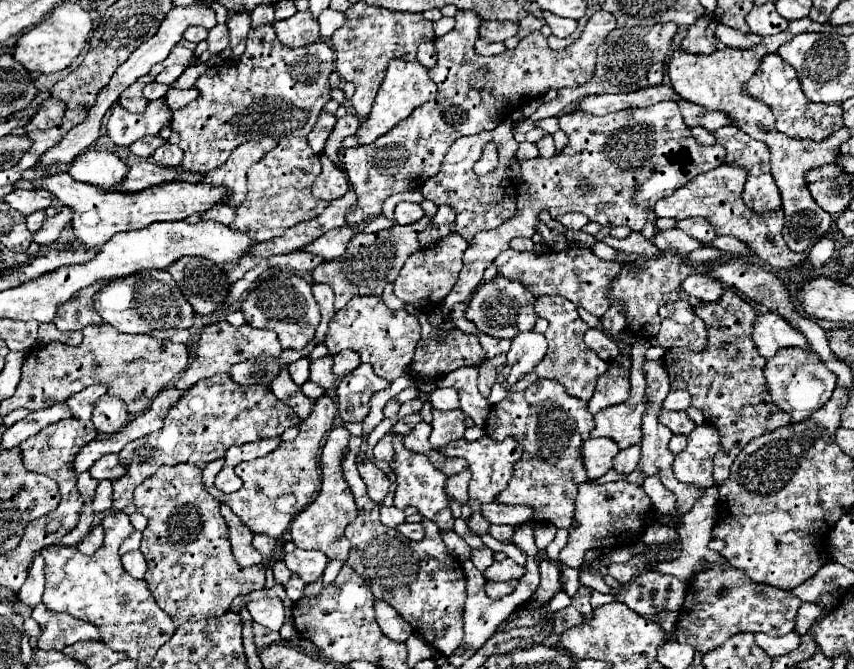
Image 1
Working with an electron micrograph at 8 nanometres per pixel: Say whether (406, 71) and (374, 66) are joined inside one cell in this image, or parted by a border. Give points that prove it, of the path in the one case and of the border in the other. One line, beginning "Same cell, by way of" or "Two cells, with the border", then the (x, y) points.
Two cells, with the border (361, 120), (367, 118), (371, 113), (373, 102), (375, 101), (379, 86), (381, 86), (381, 82), (384, 80), (389, 62), (394, 59), (416, 59)

